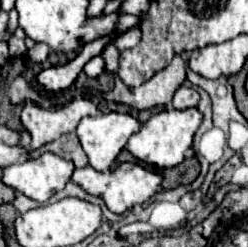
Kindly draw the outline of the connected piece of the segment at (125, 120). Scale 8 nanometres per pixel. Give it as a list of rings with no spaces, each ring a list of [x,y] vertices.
[[[107,113],[83,117],[77,125],[77,137],[95,171],[107,171],[127,145],[129,137],[141,129],[141,123],[125,113]]]

